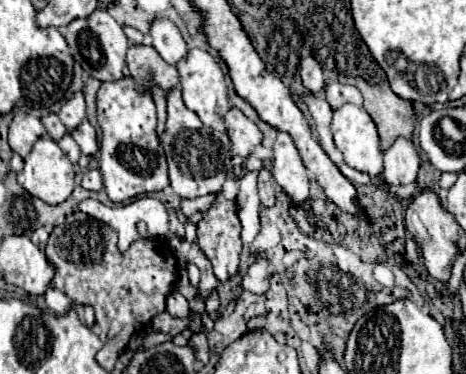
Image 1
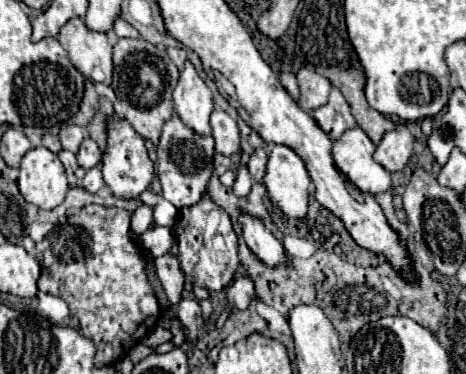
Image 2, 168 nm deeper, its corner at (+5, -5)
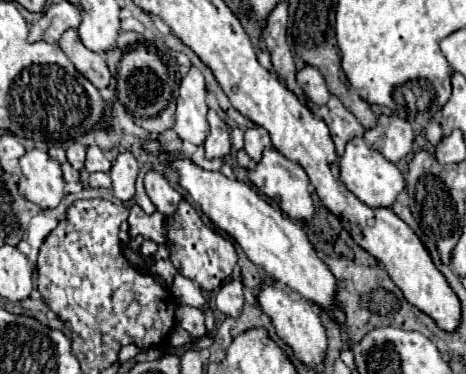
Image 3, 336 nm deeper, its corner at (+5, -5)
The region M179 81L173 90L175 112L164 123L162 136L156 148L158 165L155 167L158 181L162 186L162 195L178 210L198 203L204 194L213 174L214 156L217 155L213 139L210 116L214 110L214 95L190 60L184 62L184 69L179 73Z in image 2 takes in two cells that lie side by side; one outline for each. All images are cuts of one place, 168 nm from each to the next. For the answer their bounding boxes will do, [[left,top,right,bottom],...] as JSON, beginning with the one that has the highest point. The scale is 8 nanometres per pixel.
[[173,60,214,136],[155,112,217,211]]

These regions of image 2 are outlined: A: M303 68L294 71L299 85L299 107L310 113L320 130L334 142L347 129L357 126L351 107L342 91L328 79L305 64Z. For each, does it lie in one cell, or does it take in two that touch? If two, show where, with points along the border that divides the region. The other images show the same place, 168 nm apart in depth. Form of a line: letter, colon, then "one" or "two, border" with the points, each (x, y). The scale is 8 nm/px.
A: two, border (333, 87), (330, 90), (327, 101), (310, 113)

